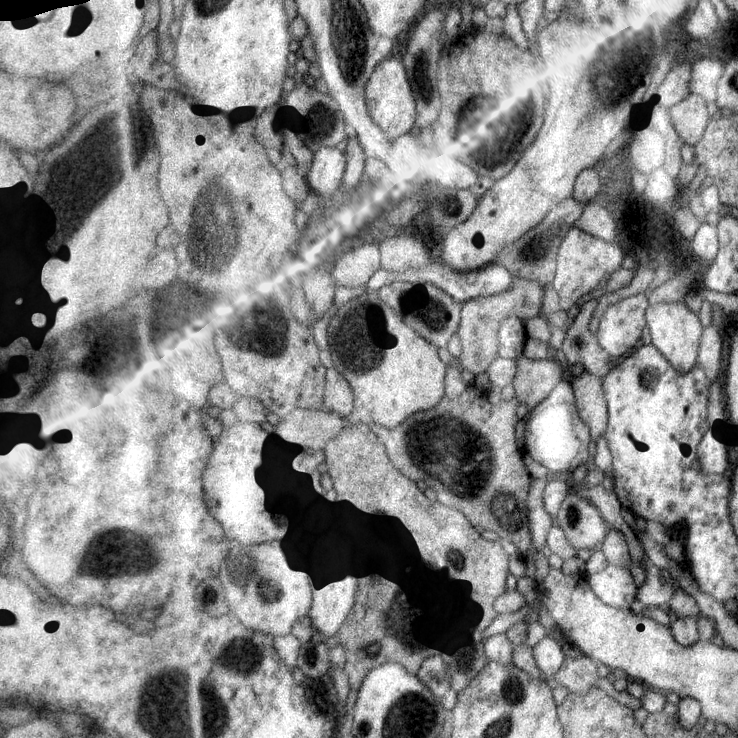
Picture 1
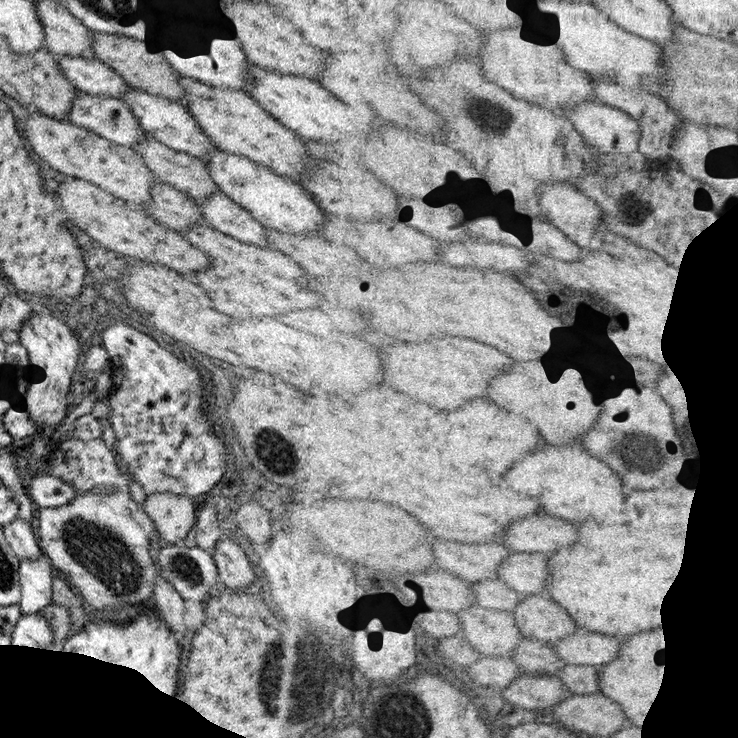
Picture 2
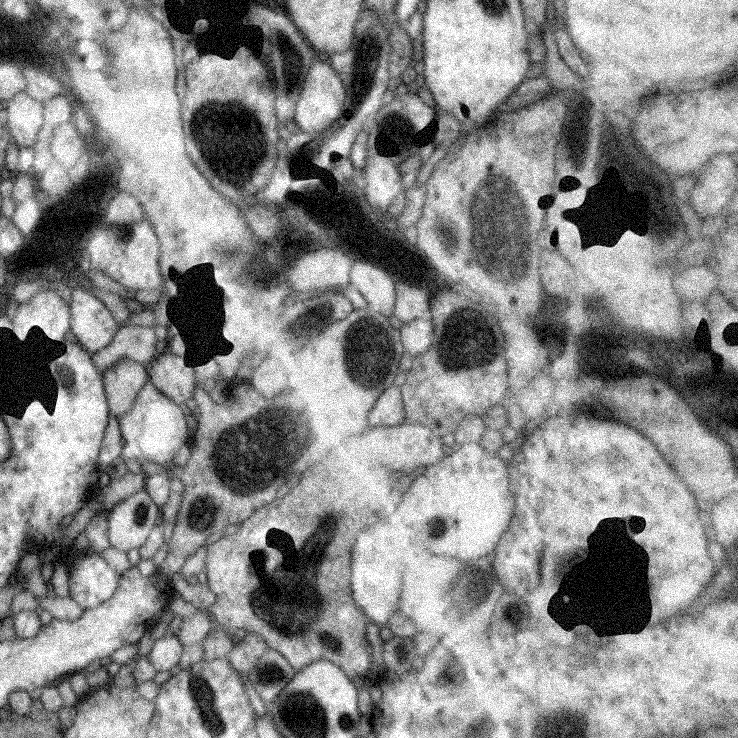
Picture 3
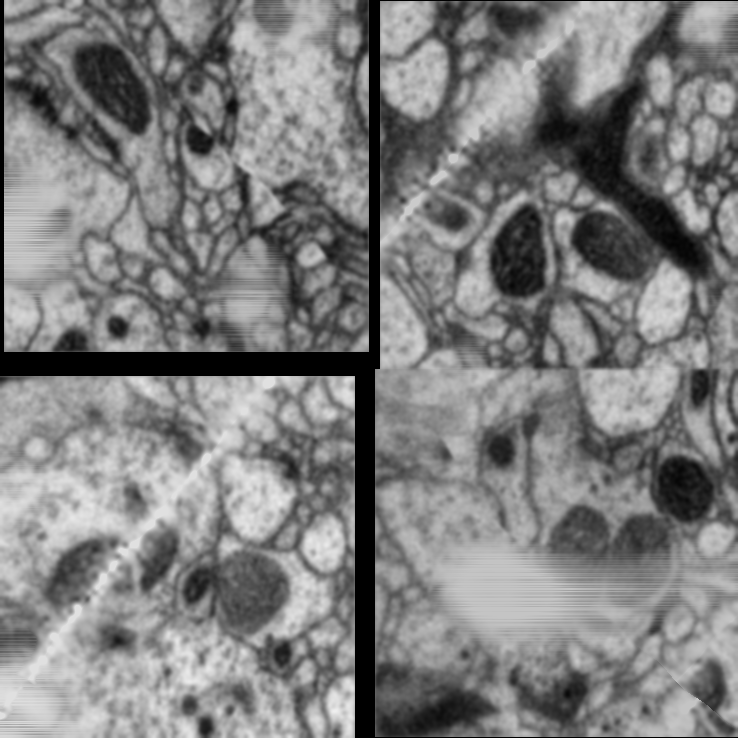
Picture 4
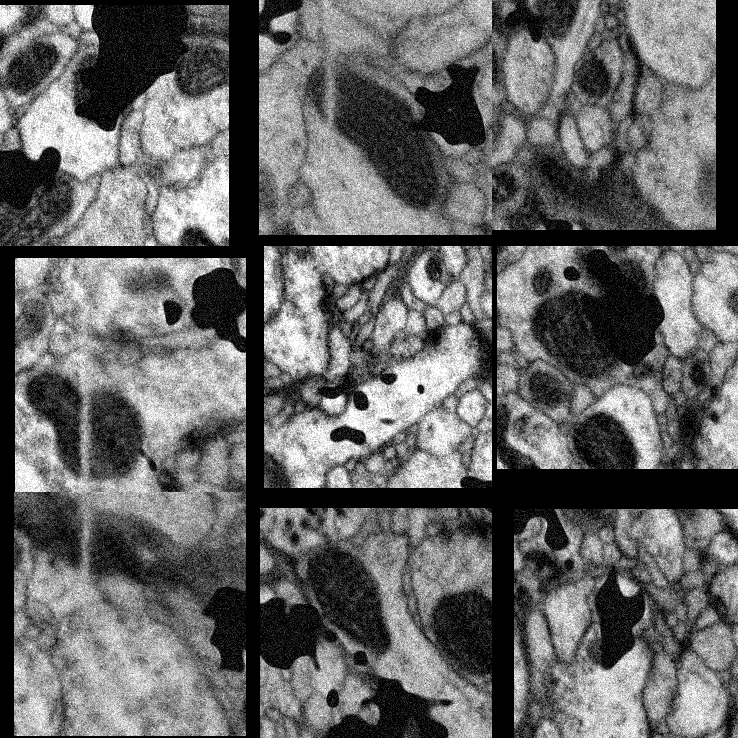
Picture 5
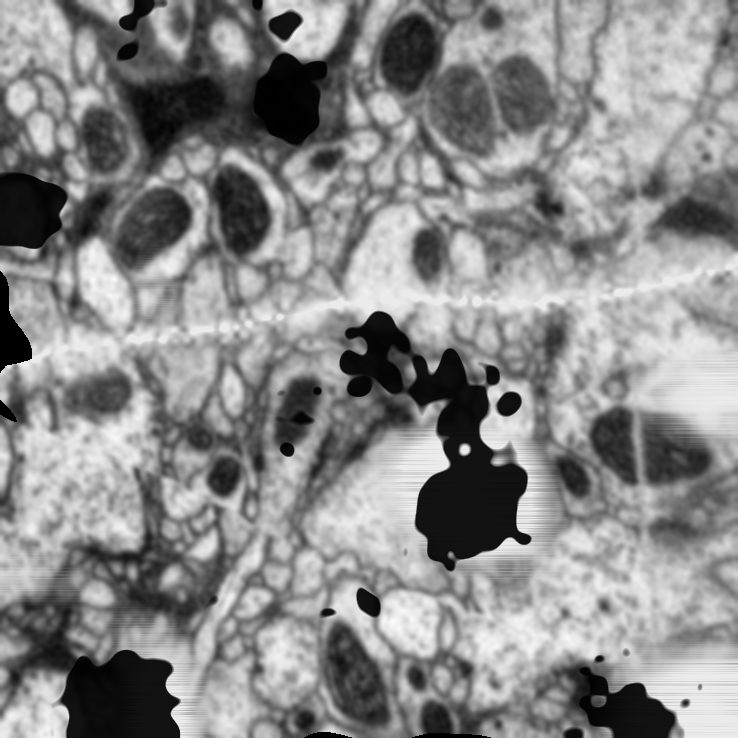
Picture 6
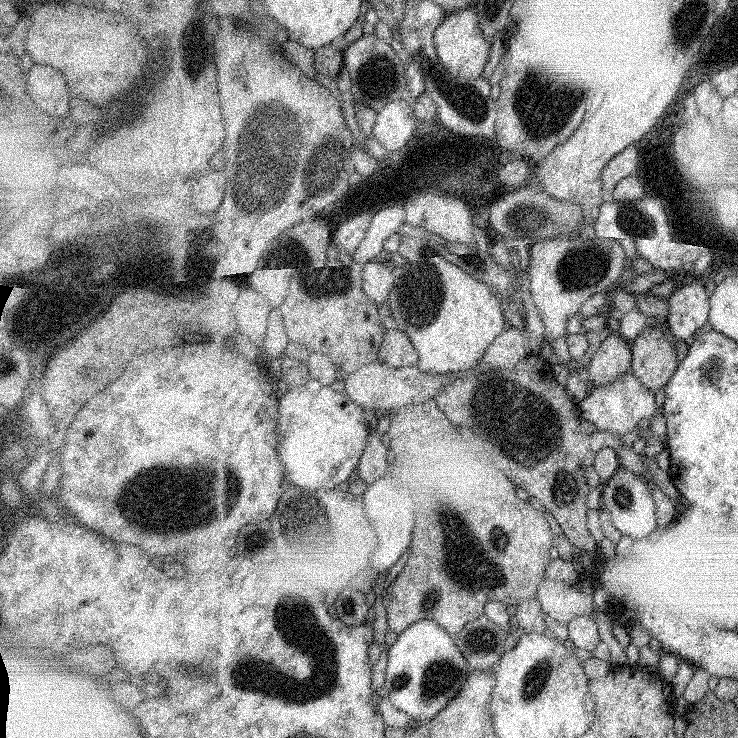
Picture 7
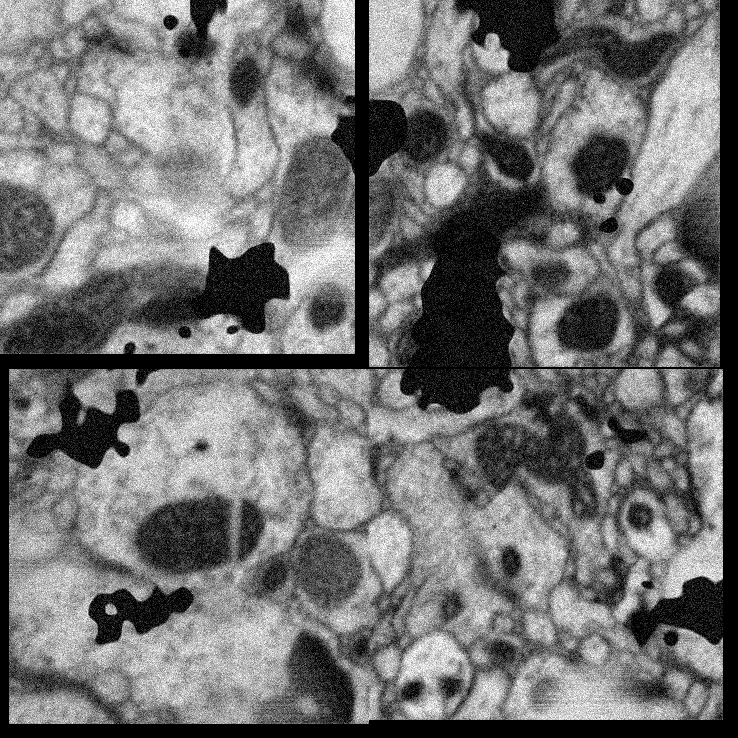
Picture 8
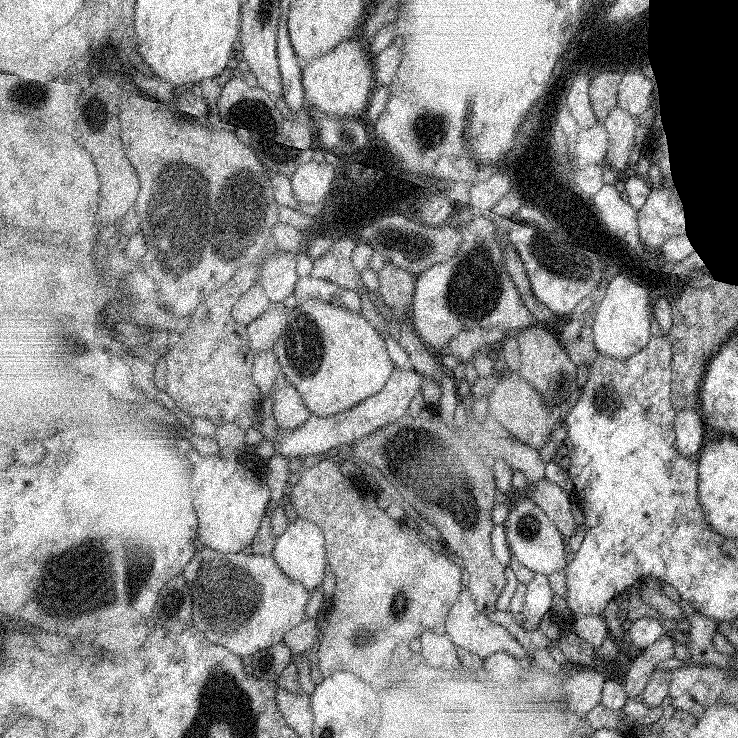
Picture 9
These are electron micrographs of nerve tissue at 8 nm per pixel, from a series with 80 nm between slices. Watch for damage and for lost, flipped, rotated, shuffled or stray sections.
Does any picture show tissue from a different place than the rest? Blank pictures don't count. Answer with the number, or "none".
2

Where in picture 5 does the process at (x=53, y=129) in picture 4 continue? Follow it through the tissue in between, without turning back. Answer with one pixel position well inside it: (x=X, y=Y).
(x=577, y=297)

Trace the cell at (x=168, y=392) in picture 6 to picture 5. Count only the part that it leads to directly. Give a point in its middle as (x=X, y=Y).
(x=714, y=645)

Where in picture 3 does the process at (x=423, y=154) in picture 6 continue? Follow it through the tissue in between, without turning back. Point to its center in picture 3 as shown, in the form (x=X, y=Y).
(x=408, y=303)

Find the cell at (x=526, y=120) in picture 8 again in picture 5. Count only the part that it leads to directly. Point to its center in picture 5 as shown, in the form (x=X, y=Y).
(x=526, y=64)

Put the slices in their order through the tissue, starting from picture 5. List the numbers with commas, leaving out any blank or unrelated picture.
5, 1, 3, 7, 8, 9, 4, 6

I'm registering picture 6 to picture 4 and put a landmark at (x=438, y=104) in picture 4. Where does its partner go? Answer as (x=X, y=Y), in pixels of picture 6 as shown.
(x=294, y=46)

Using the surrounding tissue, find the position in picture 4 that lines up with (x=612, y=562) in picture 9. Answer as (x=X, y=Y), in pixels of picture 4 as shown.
(x=257, y=166)

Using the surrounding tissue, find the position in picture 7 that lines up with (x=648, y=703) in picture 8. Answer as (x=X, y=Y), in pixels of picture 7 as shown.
(x=641, y=684)

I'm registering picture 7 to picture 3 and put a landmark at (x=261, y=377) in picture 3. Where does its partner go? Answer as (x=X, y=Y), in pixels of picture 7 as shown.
(x=513, y=349)

